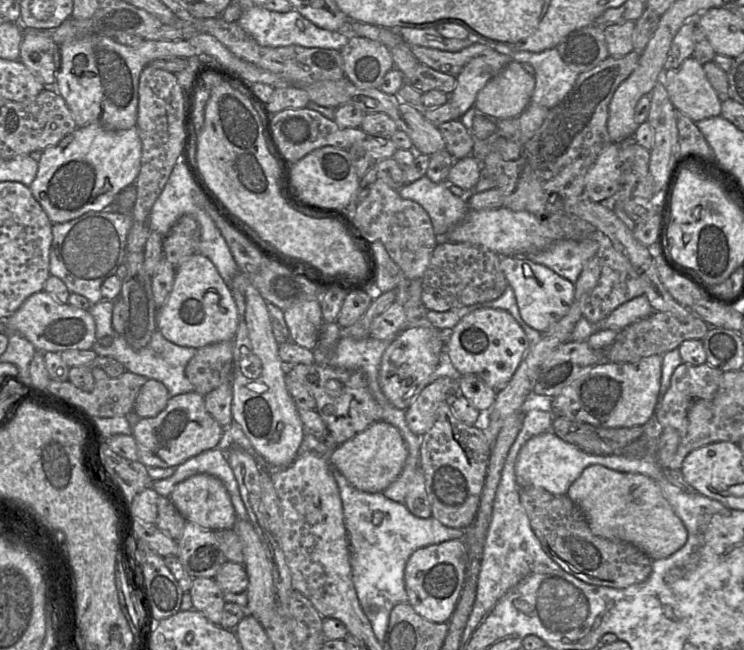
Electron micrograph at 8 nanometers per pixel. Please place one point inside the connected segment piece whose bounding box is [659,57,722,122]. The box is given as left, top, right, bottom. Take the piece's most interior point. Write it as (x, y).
(688, 88)

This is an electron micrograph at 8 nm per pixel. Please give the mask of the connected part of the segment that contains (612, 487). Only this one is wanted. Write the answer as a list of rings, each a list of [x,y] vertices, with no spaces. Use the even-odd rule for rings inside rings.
[[[593,464],[583,470],[566,495],[582,509],[595,535],[630,543],[652,560],[671,556],[687,541],[687,530],[682,520],[664,497],[659,485],[646,475]]]

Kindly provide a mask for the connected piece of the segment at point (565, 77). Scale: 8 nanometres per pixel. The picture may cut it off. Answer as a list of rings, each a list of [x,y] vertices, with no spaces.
[[[555,48],[538,53],[518,51],[511,56],[513,61],[529,64],[534,70],[535,87],[530,103],[548,109],[565,98],[579,74],[562,60]]]

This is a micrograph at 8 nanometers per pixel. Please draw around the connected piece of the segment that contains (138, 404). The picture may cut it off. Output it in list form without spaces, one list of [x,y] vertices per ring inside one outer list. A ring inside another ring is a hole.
[[[148,379],[136,397],[134,411],[140,418],[155,417],[166,407],[170,398],[162,382]]]

